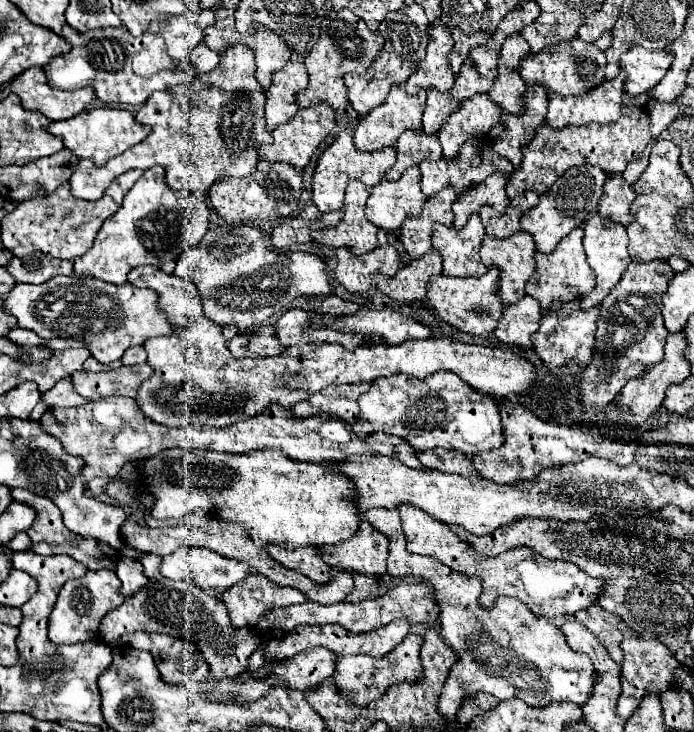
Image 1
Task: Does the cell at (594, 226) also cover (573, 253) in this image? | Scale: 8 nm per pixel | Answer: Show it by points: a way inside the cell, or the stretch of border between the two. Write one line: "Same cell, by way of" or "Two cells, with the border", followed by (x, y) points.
Two cells, with the border (580, 300), (589, 295), (594, 289), (594, 284), (596, 284), (596, 275), (587, 261), (585, 248), (583, 247), (583, 228)

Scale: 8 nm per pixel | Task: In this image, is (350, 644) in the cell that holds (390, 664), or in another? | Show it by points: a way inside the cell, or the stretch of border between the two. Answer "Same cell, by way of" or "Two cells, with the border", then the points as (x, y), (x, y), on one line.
Two cells, with the border (336, 656), (370, 655), (372, 658), (382, 659), (393, 651), (398, 644), (401, 644), (403, 639), (414, 630)

